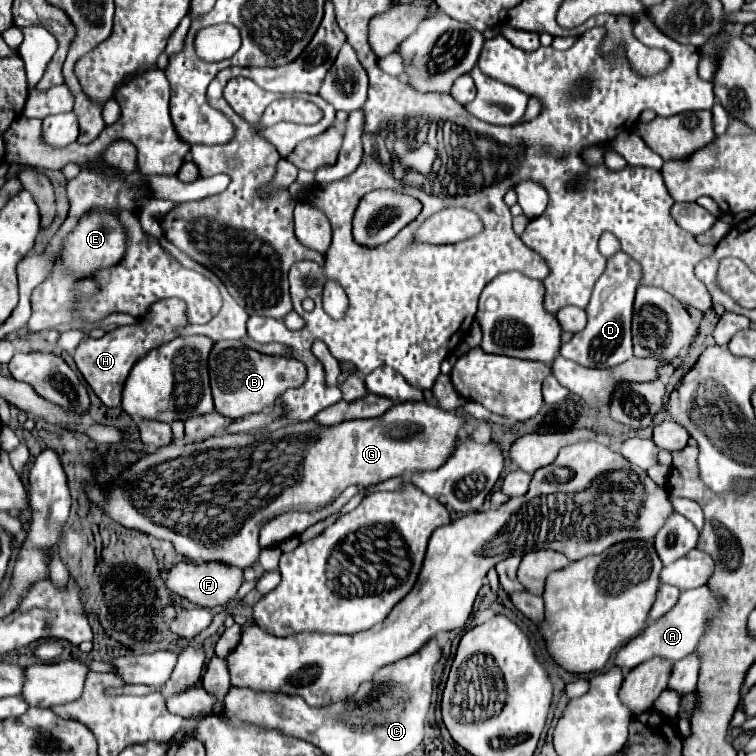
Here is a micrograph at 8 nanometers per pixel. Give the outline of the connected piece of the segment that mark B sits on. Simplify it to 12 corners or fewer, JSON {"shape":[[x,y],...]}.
{"shape":[[211,350],[215,410],[237,420],[271,408],[307,380],[301,360]]}

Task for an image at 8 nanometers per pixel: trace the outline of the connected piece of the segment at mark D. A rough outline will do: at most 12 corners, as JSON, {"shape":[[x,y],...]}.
{"shape":[[607,258],[587,326],[559,354],[587,368],[633,356],[631,318],[641,268]]}

